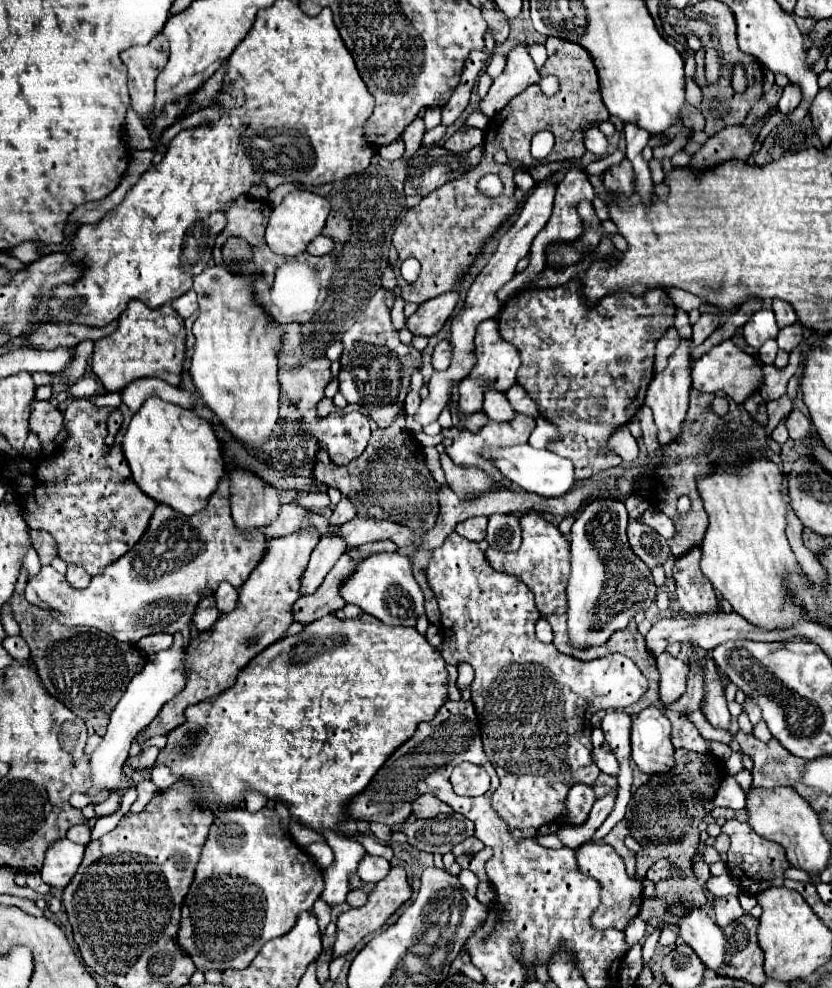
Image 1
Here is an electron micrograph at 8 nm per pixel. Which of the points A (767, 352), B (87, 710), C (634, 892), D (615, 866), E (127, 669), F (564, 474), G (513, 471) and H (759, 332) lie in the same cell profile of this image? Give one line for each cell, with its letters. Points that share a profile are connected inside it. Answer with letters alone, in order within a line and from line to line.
A
B E
C D
F G
H

